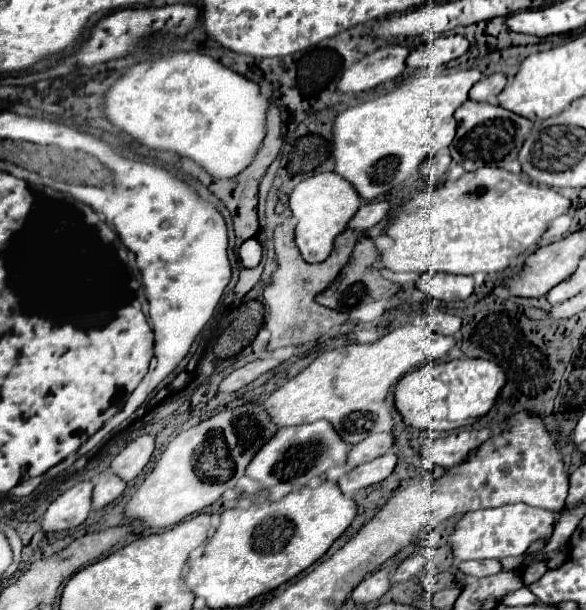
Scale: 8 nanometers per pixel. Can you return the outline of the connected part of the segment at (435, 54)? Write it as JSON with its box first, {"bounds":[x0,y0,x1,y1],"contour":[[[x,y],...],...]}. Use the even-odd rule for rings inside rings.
{"bounds":[406,35,470,67],"contour":[[[446,35],[446,37],[438,37],[426,45],[422,45],[420,49],[412,51],[406,59],[406,63],[410,67],[440,67],[460,55],[464,55],[470,49],[470,43],[466,37],[462,35]]]}

